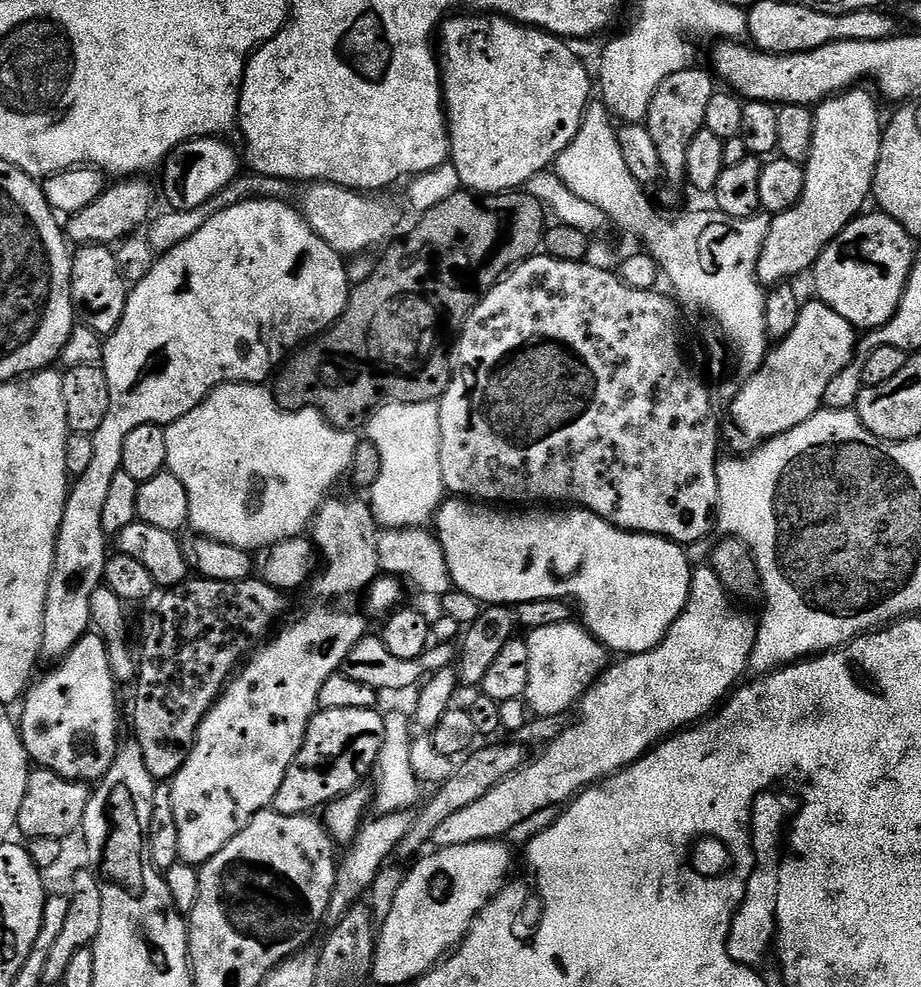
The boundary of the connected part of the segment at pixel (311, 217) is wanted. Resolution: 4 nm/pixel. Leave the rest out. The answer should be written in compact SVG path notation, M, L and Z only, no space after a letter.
M315 182L305 188L308 189L302 203L304 219L333 250L345 257L351 258L355 252L364 252L375 244L383 245L400 220L399 206L392 200L383 200L383 195L361 194L350 188L339 188L336 184Z

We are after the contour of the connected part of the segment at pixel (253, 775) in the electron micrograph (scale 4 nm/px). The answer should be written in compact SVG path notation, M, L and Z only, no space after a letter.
M308 612L301 620L286 625L272 641L269 639L267 642L261 643L247 657L246 663L233 675L224 691L220 693L215 706L209 710L206 718L202 718L196 731L196 741L192 743L192 748L188 751L186 762L170 781L172 801L174 802L174 822L178 822L178 854L183 863L203 866L210 858L214 858L214 854L218 854L218 850L222 850L222 846L226 846L226 842L230 842L252 821L254 814L265 811L271 805L274 794L278 794L278 786L282 786L282 778L286 778L286 770L290 770L290 766L306 738L308 724L318 711L316 699L318 698L318 690L322 688L322 682L326 682L326 678L337 675L343 669L344 660L350 654L350 650L368 631L367 622L356 612Z

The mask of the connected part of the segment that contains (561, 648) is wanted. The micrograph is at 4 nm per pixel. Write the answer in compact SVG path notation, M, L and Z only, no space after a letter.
M579 622L534 628L526 639L530 650L530 680L523 699L536 716L563 716L600 675L606 664L606 649Z

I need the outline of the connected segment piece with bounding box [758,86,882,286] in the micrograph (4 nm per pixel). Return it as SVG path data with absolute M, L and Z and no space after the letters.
M853 86L840 93L839 96L830 96L827 100L823 101L815 109L814 115L816 118L816 129L814 130L814 142L810 150L810 158L808 163L804 165L804 189L802 190L802 198L798 198L798 202L794 206L790 206L790 210L785 212L777 212L771 217L768 225L768 233L766 234L766 242L762 246L762 254L758 258L758 278L761 284L765 286L775 286L791 281L791 276L796 276L799 272L804 272L815 265L816 260L822 254L822 250L831 242L831 240L838 235L849 222L855 220L857 216L865 211L864 203L869 203L872 195L872 183L874 182L874 174L878 166L878 158L880 157L880 142L882 139L882 120L880 124L880 108L876 105L877 97L867 92L867 87Z

